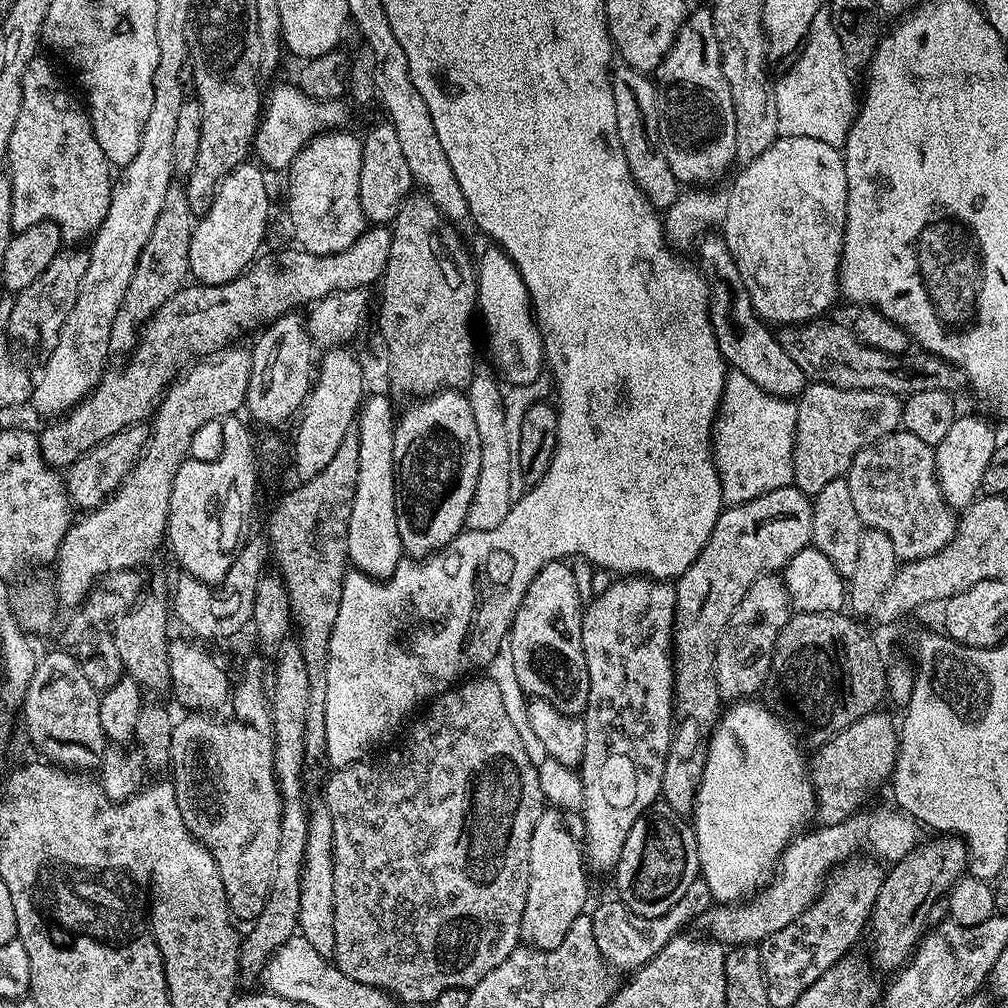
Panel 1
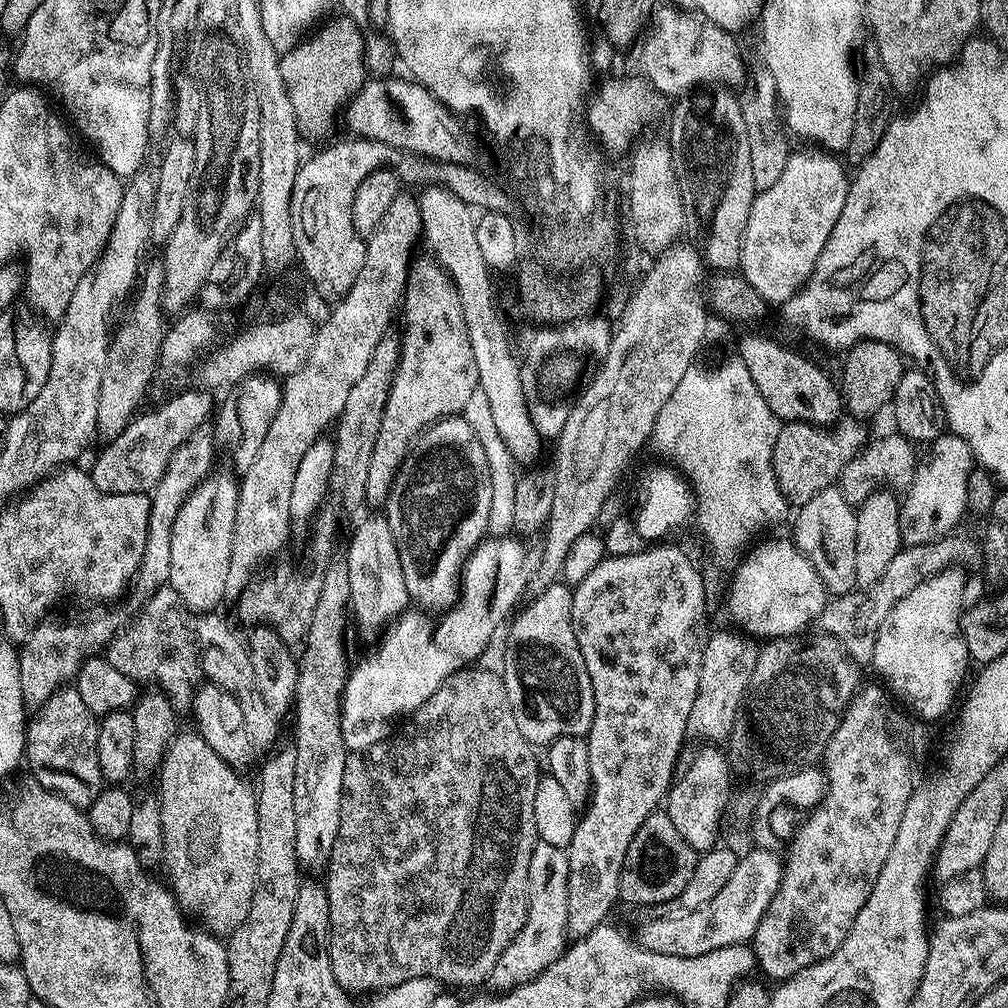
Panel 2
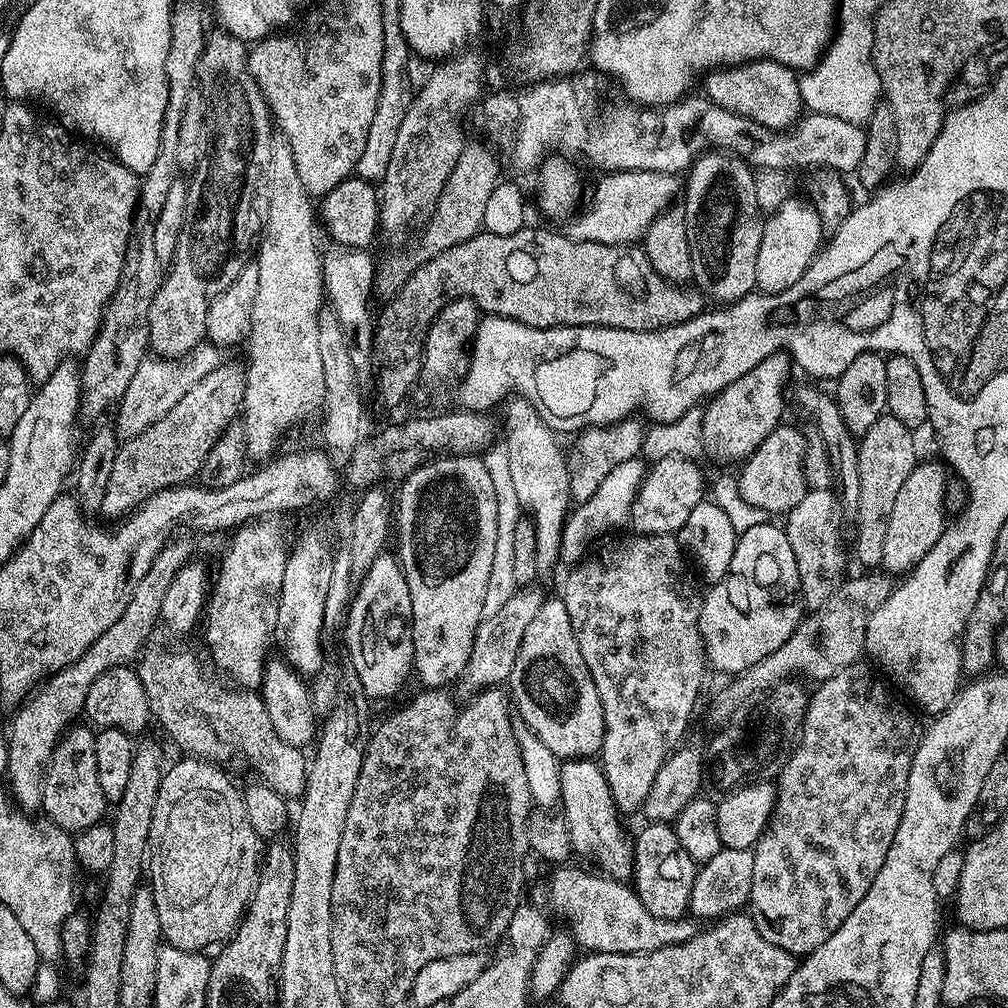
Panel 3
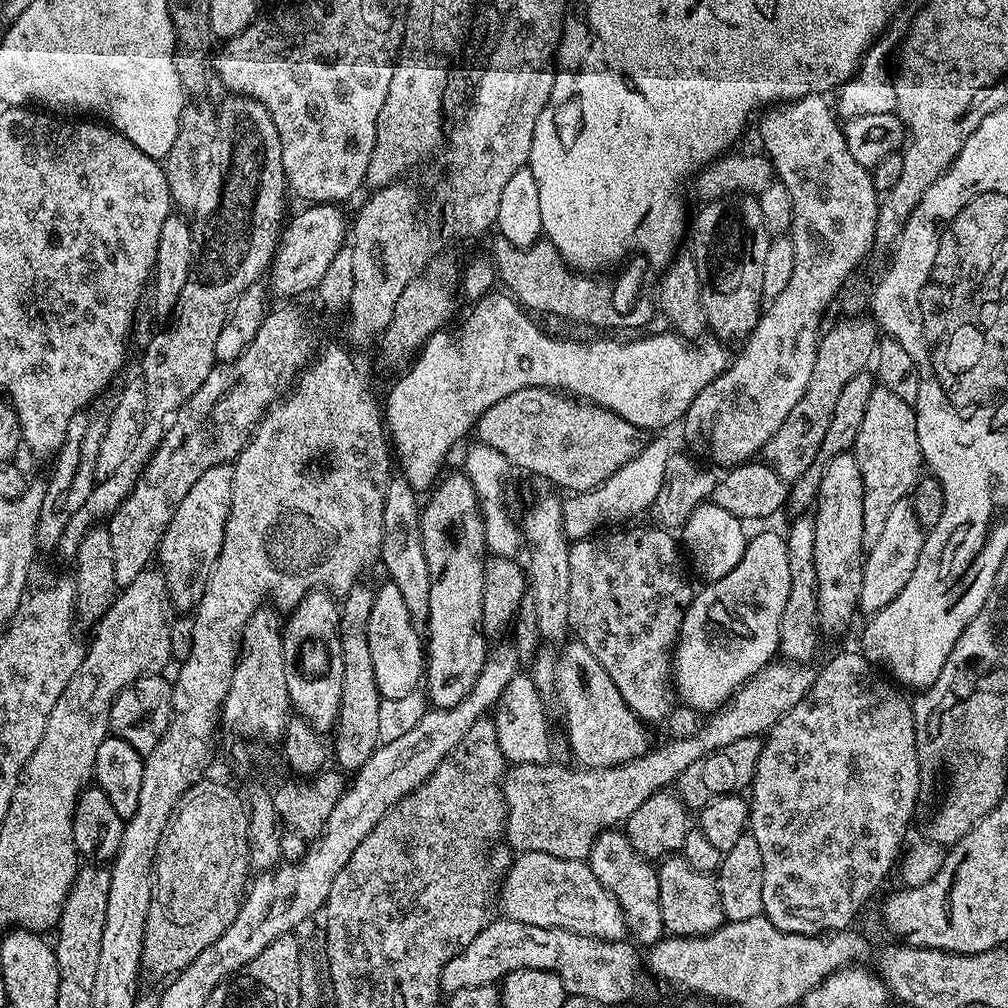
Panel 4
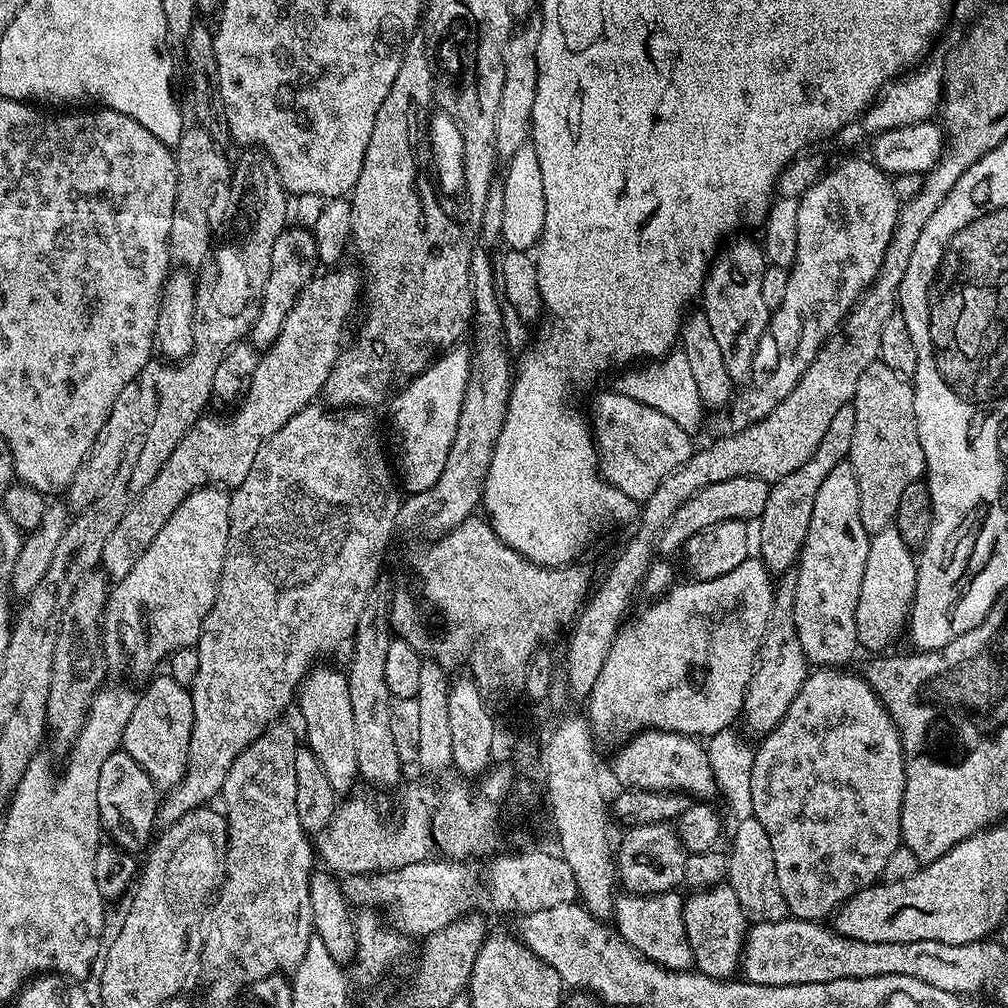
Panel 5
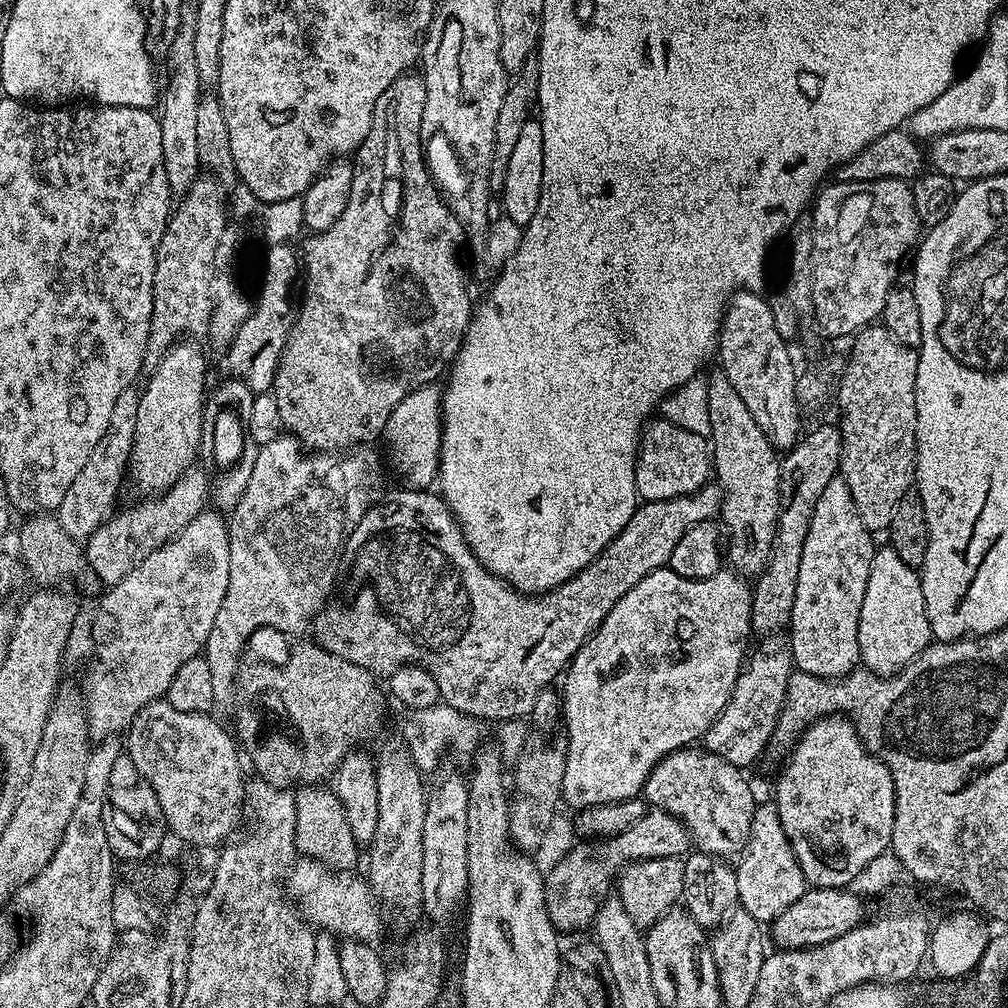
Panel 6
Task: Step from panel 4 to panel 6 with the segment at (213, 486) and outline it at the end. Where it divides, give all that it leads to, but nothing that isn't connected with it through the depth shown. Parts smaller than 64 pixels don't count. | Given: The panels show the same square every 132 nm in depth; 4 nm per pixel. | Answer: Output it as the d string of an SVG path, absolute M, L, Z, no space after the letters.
M216 510L200 512L198 518L194 518L194 522L190 522L190 526L182 529L174 539L167 540L165 544L158 546L158 550L154 550L146 558L142 558L142 562L138 566L134 566L134 570L130 570L130 574L126 574L126 578L122 578L122 582L111 585L107 589L108 593L105 591L95 601L97 604L93 608L88 608L85 612L84 609L77 611L74 618L74 626L70 630L67 655L71 659L74 657L78 660L88 660L88 680L86 682L87 690L84 690L84 701L88 717L88 734L93 741L99 742L108 736L123 733L128 725L131 724L132 719L146 705L154 703L155 700L167 697L170 690L170 682L174 682L174 674L178 674L178 669L182 667L182 662L190 662L190 658L203 653L204 643L210 638L210 630L214 630L214 618L218 618L218 610L222 606L222 598L226 598L226 586L230 582L228 525L225 517L222 518L219 515L223 516Z

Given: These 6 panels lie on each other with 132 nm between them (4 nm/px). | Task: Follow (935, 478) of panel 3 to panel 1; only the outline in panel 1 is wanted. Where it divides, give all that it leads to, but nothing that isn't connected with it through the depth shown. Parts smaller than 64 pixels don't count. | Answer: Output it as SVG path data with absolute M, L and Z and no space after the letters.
M957 415L956 420L946 430L946 438L942 438L936 449L936 477L944 495L944 501L954 510L963 510L981 495L980 483L982 473L990 462L990 454L994 454L998 437L984 420L976 416Z

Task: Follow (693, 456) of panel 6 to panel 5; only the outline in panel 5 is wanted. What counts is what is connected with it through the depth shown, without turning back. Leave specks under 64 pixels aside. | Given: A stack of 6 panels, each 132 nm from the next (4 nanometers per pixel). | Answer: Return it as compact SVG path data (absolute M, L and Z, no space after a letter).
M609 390L596 400L590 412L590 424L598 449L598 471L608 483L614 485L626 498L642 502L658 490L658 482L678 466L690 459L694 451L693 437L678 422L666 418L626 394Z

